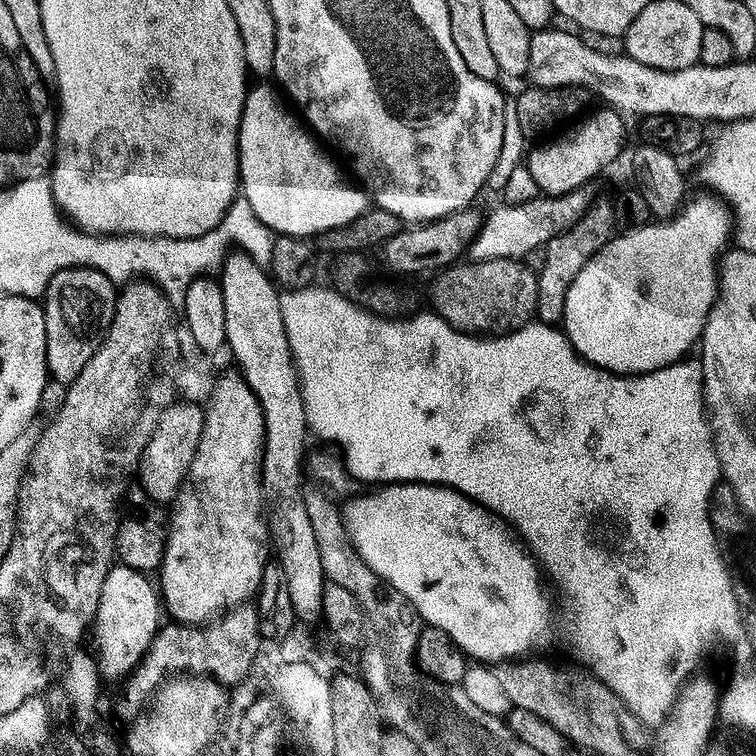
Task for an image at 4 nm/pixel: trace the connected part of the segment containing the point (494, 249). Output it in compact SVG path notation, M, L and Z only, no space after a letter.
M583 186L572 189L560 196L539 194L533 200L522 202L521 205L508 205L501 203L492 213L483 217L478 234L468 246L467 255L473 261L497 260L519 260L535 247L549 244L558 234L570 230L594 199L591 187Z

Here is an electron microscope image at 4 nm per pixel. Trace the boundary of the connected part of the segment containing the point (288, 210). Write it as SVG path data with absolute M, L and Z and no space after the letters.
M271 83L257 84L260 84L257 88L256 85L249 87L240 119L239 187L250 206L254 206L254 214L258 214L260 221L272 229L273 233L301 238L313 238L320 232L344 228L348 223L354 222L370 207L369 197L363 187L344 181L344 176L336 169L335 162L319 148L321 145L317 137L293 115L281 93Z

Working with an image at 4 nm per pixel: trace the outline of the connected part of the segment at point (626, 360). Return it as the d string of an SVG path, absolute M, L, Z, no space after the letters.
M704 195L708 196L696 196L693 200L691 197L681 207L680 211L671 218L664 218L659 222L652 222L656 224L644 224L641 228L632 228L629 232L622 233L623 231L621 231L619 234L613 235L608 244L602 246L602 250L598 250L598 254L594 254L594 258L590 258L590 262L586 262L586 266L582 266L582 271L578 273L578 278L574 278L574 282L566 294L566 306L564 307L562 321L562 330L567 334L572 347L576 349L576 355L581 356L583 360L587 360L595 368L605 368L606 371L617 376L641 376L644 372L653 372L659 368L676 364L691 353L688 352L691 348L693 351L697 347L700 337L704 334L706 318L716 300L718 261L725 249L729 247L730 237L734 232L734 217L728 205L715 195Z

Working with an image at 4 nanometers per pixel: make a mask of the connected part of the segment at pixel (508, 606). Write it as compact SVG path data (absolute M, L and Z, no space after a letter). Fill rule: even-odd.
M394 484L381 487L373 492L376 493L361 506L356 521L351 521L352 541L361 558L369 564L370 570L376 572L381 580L385 580L387 584L400 591L425 625L443 630L466 656L476 662L494 662L490 660L512 662L517 658L527 657L529 653L539 653L536 652L539 648L544 648L551 642L552 635L556 632L558 616L557 613L556 616L552 613L552 600L548 597L547 590L544 589L545 581L542 579L542 569L533 555L532 549L521 539L517 529L509 524L504 517L497 516L491 508L480 504L471 496L464 496L460 492L455 492L453 488L446 488L438 484Z

